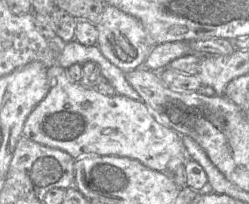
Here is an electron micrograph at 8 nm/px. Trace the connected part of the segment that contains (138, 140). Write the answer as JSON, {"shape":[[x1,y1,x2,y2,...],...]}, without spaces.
{"shape":[[58,63,47,69,49,91,27,117,22,135,38,144,62,150,75,160,83,157,117,156,139,161,147,168,158,172,171,172,184,165,187,153,177,132,161,125,142,101,124,95,108,96,95,89,88,89,69,79,67,69]]}

